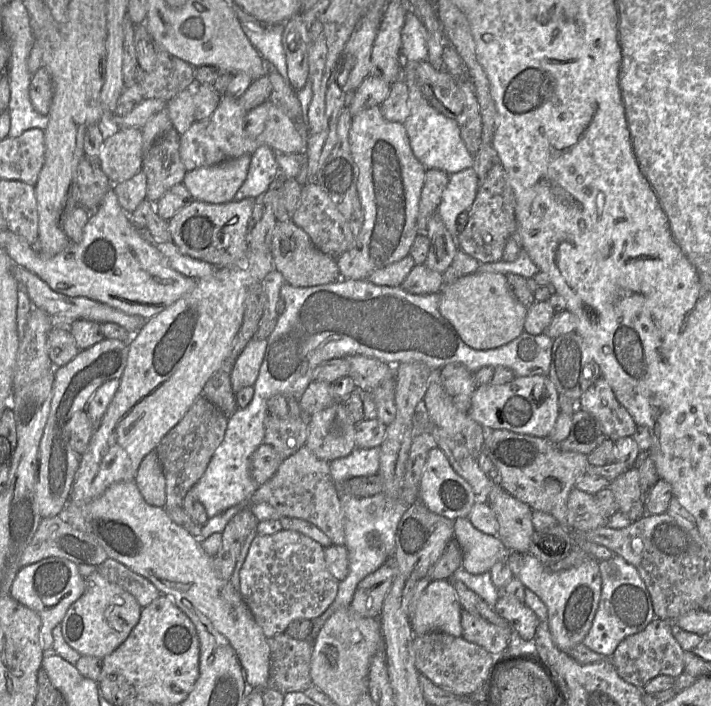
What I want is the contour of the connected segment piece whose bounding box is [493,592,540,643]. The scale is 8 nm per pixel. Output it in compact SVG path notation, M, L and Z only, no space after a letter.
M500 592L493 609L509 622L512 630L516 631L525 643L532 643L540 620L524 602Z

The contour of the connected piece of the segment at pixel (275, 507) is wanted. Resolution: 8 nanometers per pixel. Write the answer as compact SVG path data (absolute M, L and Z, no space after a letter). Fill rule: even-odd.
M306 445L282 461L275 474L258 487L249 504L258 522L279 520L281 517L303 519L322 530L332 545L344 545L344 514L331 476L330 463L319 459Z

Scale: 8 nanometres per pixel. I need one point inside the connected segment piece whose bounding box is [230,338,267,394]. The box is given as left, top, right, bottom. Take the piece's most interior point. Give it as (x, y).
(246, 369)

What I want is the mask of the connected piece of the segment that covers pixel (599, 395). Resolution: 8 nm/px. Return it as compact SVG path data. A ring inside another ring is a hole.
M599 377L581 396L577 408L590 413L599 423L606 438L614 442L632 436L637 424L628 410L617 400L611 386Z

